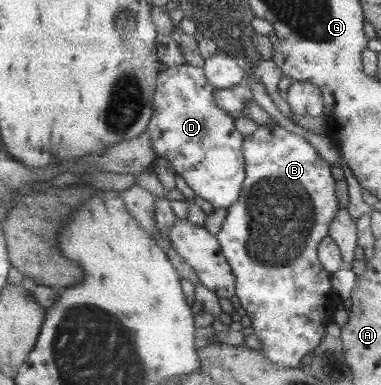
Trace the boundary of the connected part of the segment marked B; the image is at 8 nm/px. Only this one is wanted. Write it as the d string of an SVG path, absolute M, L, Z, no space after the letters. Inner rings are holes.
M259 125L243 144L247 178L241 197L228 209L222 230L217 234L223 253L235 271L237 293L261 343L261 351L276 366L296 368L302 358L315 351L328 332L342 298L333 289L333 273L328 272L319 257L320 243L329 236L331 222L339 212L336 180L330 164L300 134L279 125Z

